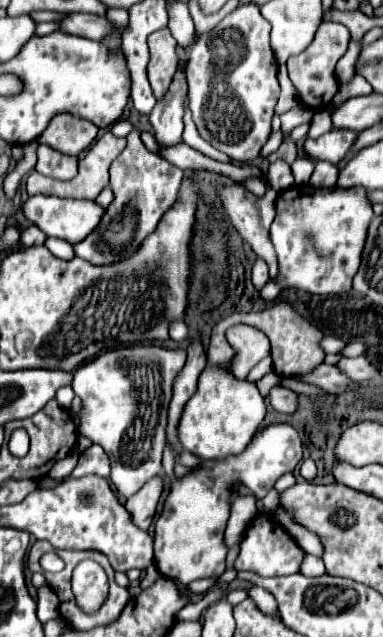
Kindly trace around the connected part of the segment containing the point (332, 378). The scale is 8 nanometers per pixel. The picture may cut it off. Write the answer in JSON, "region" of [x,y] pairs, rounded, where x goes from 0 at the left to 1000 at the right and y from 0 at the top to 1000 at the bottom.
{"region":[[[846,570],[830,573],[830,579],[820,579],[820,586],[799,586],[799,592],[768,592],[768,595],[820,604],[856,617],[898,617],[914,601],[903,595],[903,589],[893,589],[872,573],[846,573]]]}

